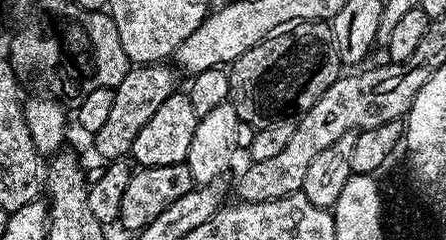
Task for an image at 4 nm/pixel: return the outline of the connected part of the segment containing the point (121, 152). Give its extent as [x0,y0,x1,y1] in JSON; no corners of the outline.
[93,63,177,162]

